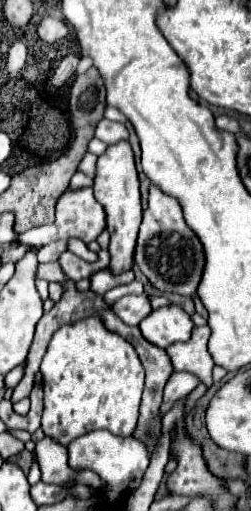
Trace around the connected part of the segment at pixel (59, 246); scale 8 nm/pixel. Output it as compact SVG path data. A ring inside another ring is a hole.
M68 240L52 242L38 252L38 262L56 262L68 250Z

